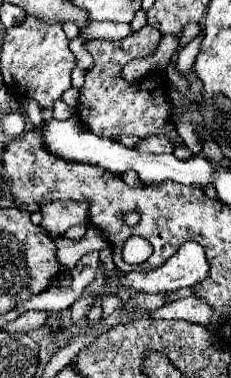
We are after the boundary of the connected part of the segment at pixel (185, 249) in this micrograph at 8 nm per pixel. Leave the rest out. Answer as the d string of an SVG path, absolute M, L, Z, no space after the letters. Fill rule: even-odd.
M185 241L163 267L147 273L121 273L119 281L123 287L137 293L169 293L177 291L179 287L193 287L195 283L203 281L207 273L209 263L203 247L199 247L195 241Z

